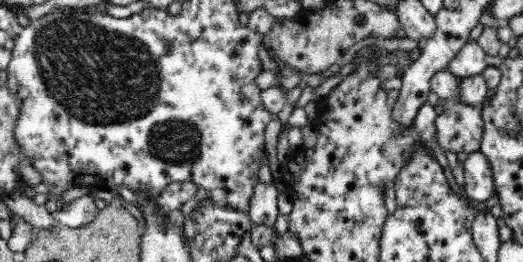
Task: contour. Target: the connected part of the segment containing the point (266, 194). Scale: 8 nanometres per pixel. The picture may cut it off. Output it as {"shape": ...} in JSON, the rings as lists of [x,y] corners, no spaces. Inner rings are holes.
{"shape":[[[257,179],[248,210],[251,222],[264,225],[269,229],[275,229],[279,214],[278,196],[279,189],[275,188],[275,181],[264,185]]]}

